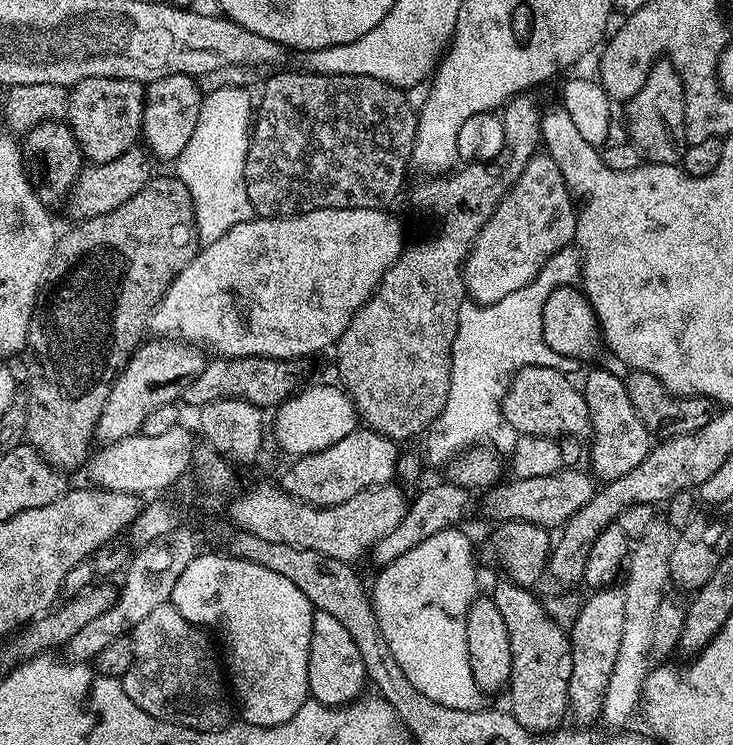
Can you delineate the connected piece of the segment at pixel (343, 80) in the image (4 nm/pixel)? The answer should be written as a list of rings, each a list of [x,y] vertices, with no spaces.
[[[296,70],[293,76],[272,76],[264,84],[264,93],[258,96],[258,107],[254,112],[254,123],[248,138],[248,153],[244,159],[244,181],[246,194],[252,203],[252,211],[260,218],[291,218],[304,212],[323,208],[382,208],[396,200],[404,184],[404,171],[409,171],[412,143],[416,137],[417,109],[408,101],[409,93],[403,88],[382,82],[378,78],[365,76],[322,76],[314,72]]]

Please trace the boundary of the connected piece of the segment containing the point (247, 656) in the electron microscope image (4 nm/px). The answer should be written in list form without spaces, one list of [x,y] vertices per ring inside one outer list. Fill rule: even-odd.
[[[201,554],[196,556],[194,562],[190,562],[190,566],[186,566],[186,570],[182,570],[182,578],[178,578],[178,582],[174,582],[170,602],[178,610],[178,614],[182,618],[186,618],[191,624],[195,624],[204,630],[213,628],[220,635],[220,640],[224,643],[224,660],[228,663],[226,676],[230,681],[230,692],[235,699],[236,696],[240,699],[240,712],[244,715],[241,716],[243,723],[259,728],[276,728],[280,724],[290,722],[290,718],[294,718],[294,714],[298,714],[298,710],[310,696],[308,690],[308,651],[310,650],[310,630],[312,629],[310,605],[306,595],[298,590],[298,586],[292,585],[287,578],[276,576],[274,570],[266,570],[266,566],[258,566],[254,562],[237,558],[231,554],[223,555],[207,556],[207,554]]]

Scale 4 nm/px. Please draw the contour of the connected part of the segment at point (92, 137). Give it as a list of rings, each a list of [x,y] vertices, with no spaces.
[[[86,78],[71,85],[68,92],[66,123],[80,147],[85,161],[101,164],[110,162],[141,139],[142,114],[144,113],[145,85],[138,80],[118,78]]]

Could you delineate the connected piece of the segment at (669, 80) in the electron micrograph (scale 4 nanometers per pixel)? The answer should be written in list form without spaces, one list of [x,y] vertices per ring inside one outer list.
[[[667,58],[657,60],[650,70],[646,82],[638,90],[638,94],[634,94],[634,98],[627,101],[626,108],[628,108],[627,139],[640,147],[645,161],[653,164],[679,165],[684,159],[684,149],[686,147],[684,138],[684,87],[680,81],[678,70],[672,65],[671,60]]]

